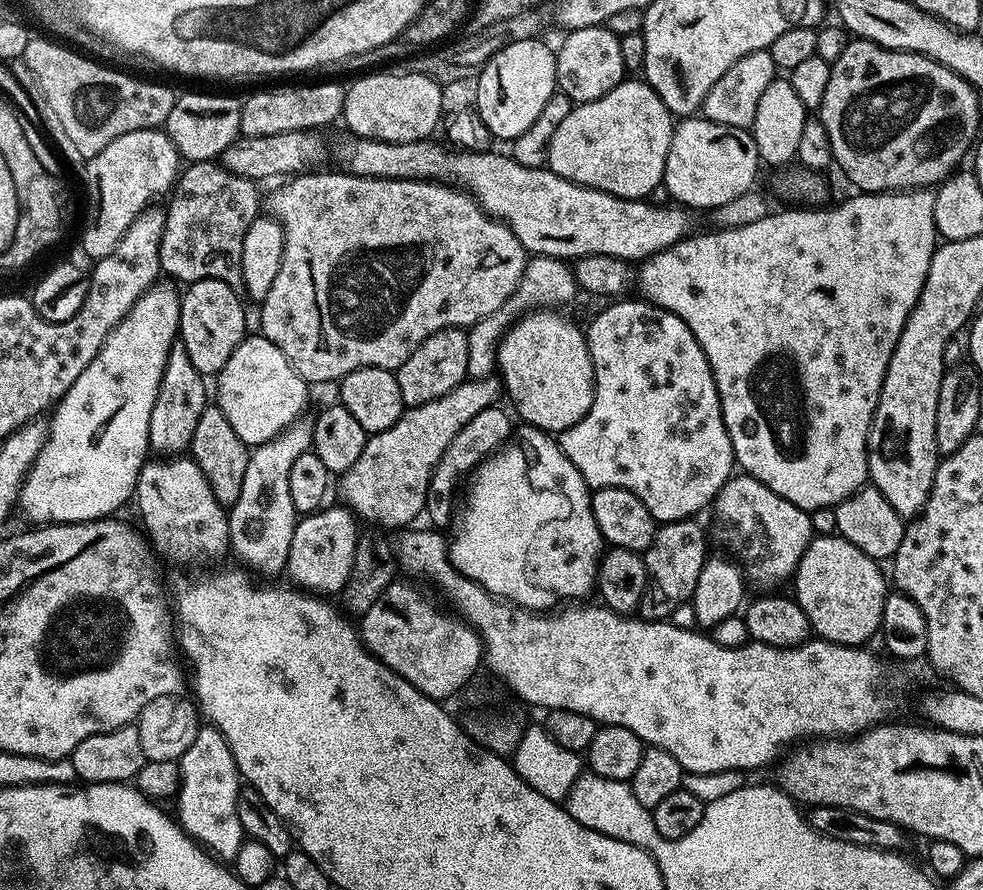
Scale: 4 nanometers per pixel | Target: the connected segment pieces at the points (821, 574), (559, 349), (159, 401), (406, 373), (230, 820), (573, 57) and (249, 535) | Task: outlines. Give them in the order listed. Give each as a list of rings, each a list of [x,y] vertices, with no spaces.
[[[819,536],[809,543],[796,567],[794,599],[806,614],[811,631],[819,639],[832,644],[867,645],[867,640],[881,631],[884,599],[890,595],[889,581],[886,576],[884,581],[877,561],[843,536]]]
[[[536,310],[517,320],[505,332],[498,349],[498,372],[501,372],[502,388],[516,407],[515,415],[520,415],[525,425],[549,434],[565,432],[579,422],[590,410],[596,393],[596,379],[585,333],[574,321],[567,320],[556,312],[559,311]]]
[[[177,338],[172,343],[172,349],[168,352],[168,361],[166,362],[166,366],[164,367],[164,373],[162,374],[162,382],[160,383],[160,389],[158,390],[158,394],[156,395],[156,401],[154,402],[154,410],[150,414],[150,430],[148,431],[148,442],[153,453],[155,452],[176,452],[172,454],[180,454],[180,452],[189,447],[192,443],[192,439],[194,438],[194,426],[198,426],[198,418],[202,414],[202,410],[209,403],[210,396],[204,393],[204,384],[206,384],[205,377],[200,375],[198,370],[194,370],[194,362],[190,362],[190,354],[186,354],[186,346],[184,343]]]
[[[457,327],[444,328],[430,338],[420,343],[412,357],[401,368],[395,369],[398,390],[402,390],[402,402],[405,409],[420,407],[423,404],[434,402],[463,383],[468,376],[468,333]]]
[[[201,727],[193,738],[193,744],[181,754],[178,765],[180,785],[174,803],[176,802],[175,815],[180,828],[213,857],[224,862],[235,861],[246,837],[240,819],[236,816],[242,777],[230,746],[216,728]]]
[[[608,26],[574,28],[567,35],[564,45],[556,52],[556,83],[559,91],[572,99],[573,105],[594,102],[620,85],[625,79],[626,69],[619,35],[615,36]]]
[[[289,430],[276,439],[257,444],[251,449],[246,478],[242,478],[242,494],[228,512],[231,551],[236,551],[245,560],[245,565],[253,564],[248,566],[257,573],[283,573],[288,562],[290,538],[298,519],[296,507],[290,498],[290,466],[294,466],[294,458],[310,448],[309,437],[296,431]]]

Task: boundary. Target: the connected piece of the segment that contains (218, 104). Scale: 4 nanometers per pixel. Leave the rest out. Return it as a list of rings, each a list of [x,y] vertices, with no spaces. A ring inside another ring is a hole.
[[[204,92],[177,95],[176,105],[170,110],[166,121],[166,131],[176,151],[188,162],[212,162],[223,157],[224,152],[240,136],[240,105],[241,101],[232,96],[207,96]]]

